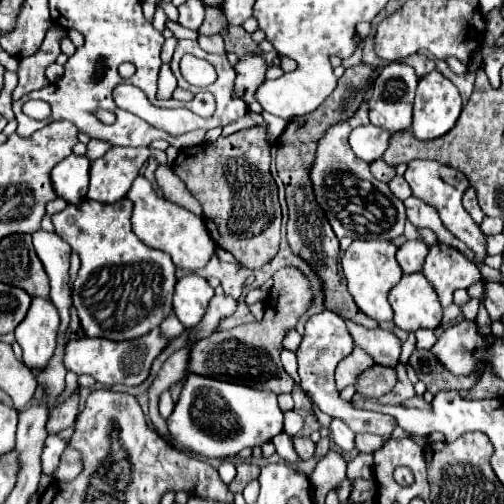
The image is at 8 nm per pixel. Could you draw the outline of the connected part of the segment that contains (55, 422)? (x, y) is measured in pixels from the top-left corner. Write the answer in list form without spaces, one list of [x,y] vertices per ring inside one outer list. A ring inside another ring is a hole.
[[[74,395],[72,399],[68,399],[66,403],[62,403],[60,407],[56,407],[50,417],[48,417],[48,425],[46,425],[46,431],[48,433],[60,433],[64,429],[68,429],[74,419],[78,415],[78,395]]]

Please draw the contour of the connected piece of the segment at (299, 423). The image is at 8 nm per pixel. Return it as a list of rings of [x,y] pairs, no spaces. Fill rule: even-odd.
[[[290,410],[284,413],[284,432],[291,437],[294,437],[304,425],[304,418],[295,410]]]

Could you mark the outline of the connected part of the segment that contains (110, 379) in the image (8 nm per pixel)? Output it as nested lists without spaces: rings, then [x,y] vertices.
[[[154,329],[152,333],[132,339],[132,341],[110,341],[110,339],[70,339],[64,347],[64,367],[76,375],[92,375],[102,385],[140,385],[150,371],[150,365],[154,357],[160,355],[160,351],[166,347],[166,339],[160,335],[160,329]]]

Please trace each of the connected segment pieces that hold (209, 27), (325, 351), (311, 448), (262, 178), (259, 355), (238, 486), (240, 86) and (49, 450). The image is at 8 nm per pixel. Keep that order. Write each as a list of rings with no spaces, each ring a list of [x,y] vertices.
[[[206,5],[206,19],[204,19],[204,23],[200,25],[200,29],[198,29],[198,33],[202,33],[202,35],[214,35],[214,33],[222,33],[222,31],[226,31],[226,19],[224,19],[224,15],[218,11],[218,9],[212,9],[210,5]]]
[[[322,311],[318,315],[312,315],[304,325],[304,337],[296,351],[298,375],[302,379],[302,389],[312,395],[314,403],[326,415],[342,419],[354,433],[374,433],[374,435],[388,439],[392,435],[392,431],[396,429],[396,419],[392,415],[378,413],[378,411],[366,411],[366,409],[354,409],[348,401],[342,401],[336,391],[334,369],[340,363],[340,359],[344,359],[352,351],[352,347],[354,347],[354,341],[346,329],[344,319],[340,319],[332,311]]]
[[[294,437],[294,449],[302,459],[310,459],[316,451],[316,443],[310,437]]]
[[[262,125],[242,129],[224,141],[216,143],[200,143],[190,149],[180,149],[176,161],[172,163],[174,173],[184,181],[186,189],[200,201],[204,225],[210,231],[210,237],[216,245],[230,251],[236,261],[246,269],[260,269],[278,253],[280,243],[280,203],[278,203],[278,187],[270,172],[270,143],[265,140],[266,130]]]
[[[282,267],[280,271],[274,273],[272,279],[274,285],[270,289],[270,301],[266,301],[264,319],[238,325],[228,331],[218,331],[198,341],[192,347],[192,355],[190,355],[192,373],[200,373],[220,381],[248,385],[254,389],[270,389],[276,395],[290,393],[294,389],[294,379],[284,371],[280,363],[282,339],[286,335],[286,329],[296,327],[296,321],[308,309],[312,293],[308,279],[294,267]]]
[[[240,463],[236,469],[238,469],[238,473],[236,473],[234,481],[230,483],[230,491],[232,491],[232,493],[242,493],[244,487],[246,487],[250,481],[258,479],[260,467],[254,465],[254,463]]]
[[[248,55],[238,61],[236,69],[236,95],[246,101],[250,111],[260,113],[262,107],[254,99],[254,91],[264,83],[264,73],[266,73],[266,63],[262,55]]]
[[[48,435],[46,439],[46,445],[44,445],[44,451],[42,451],[42,471],[52,475],[56,465],[58,465],[58,459],[62,455],[62,451],[68,447],[66,441],[60,441],[56,435]]]

